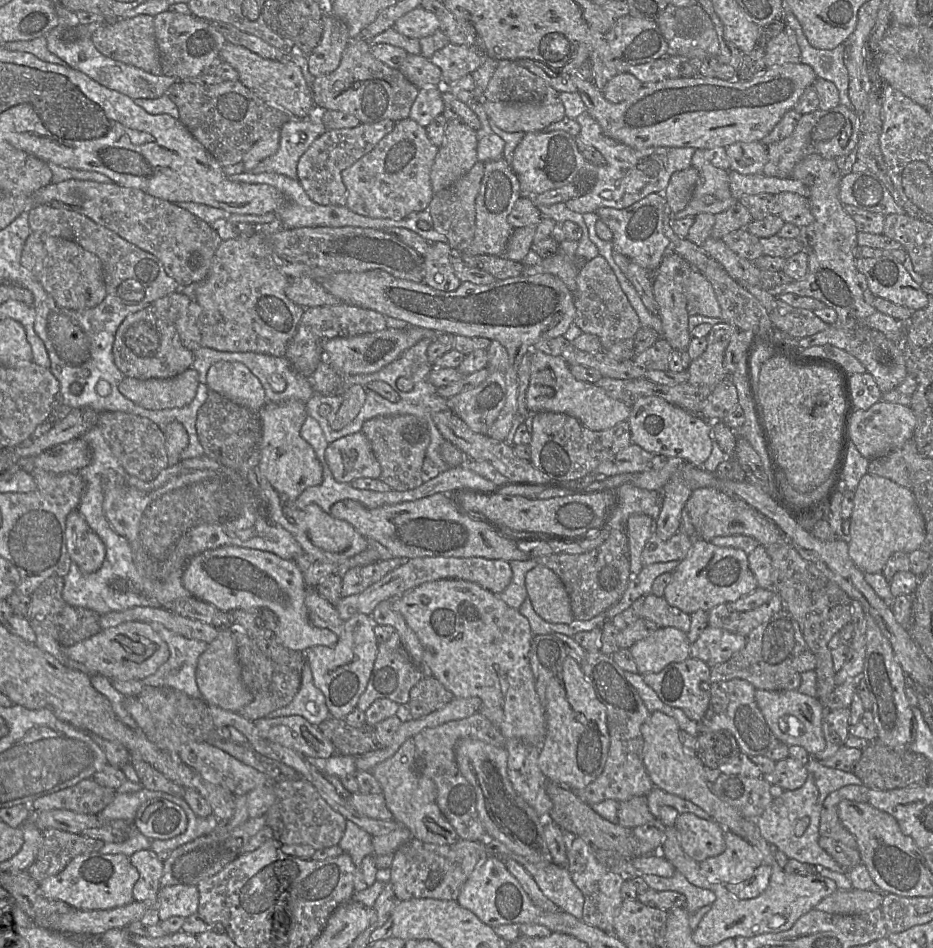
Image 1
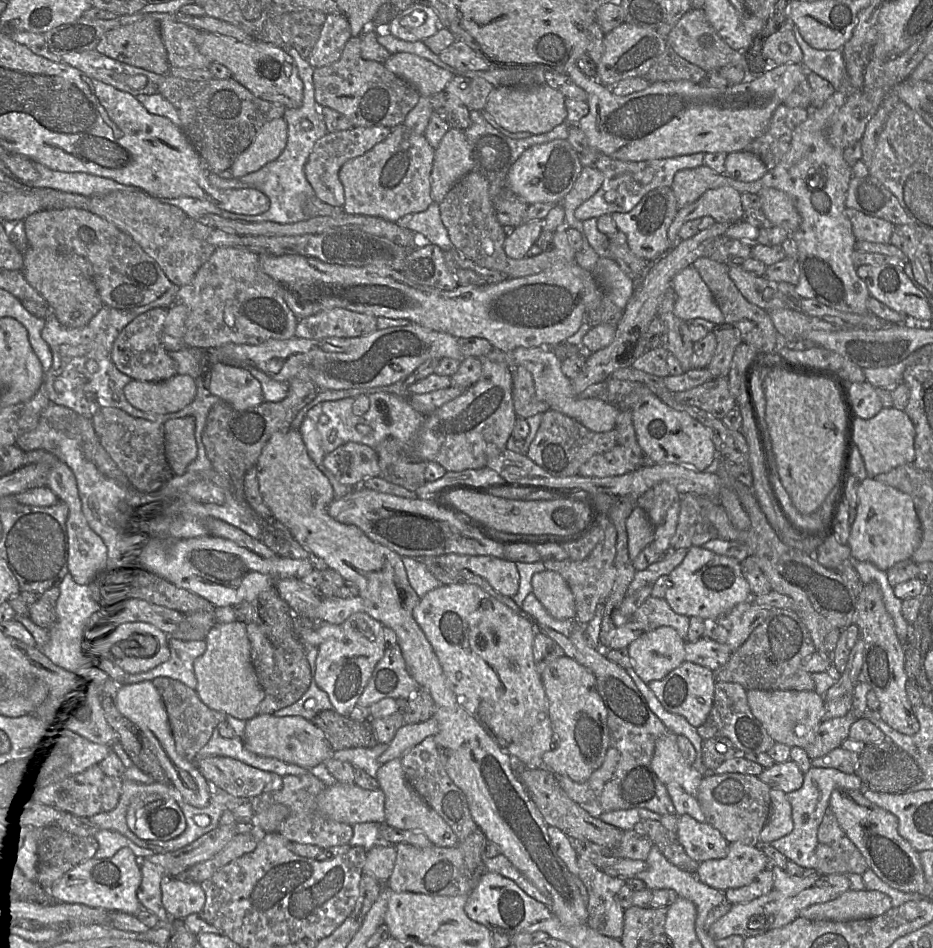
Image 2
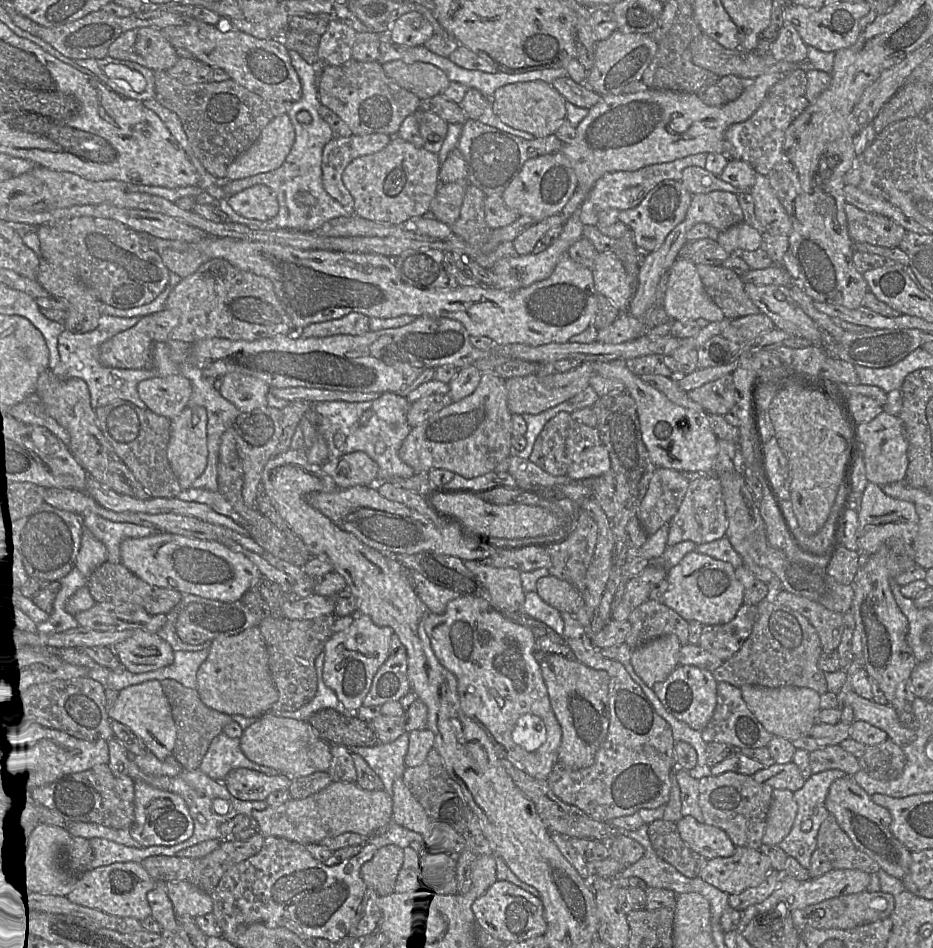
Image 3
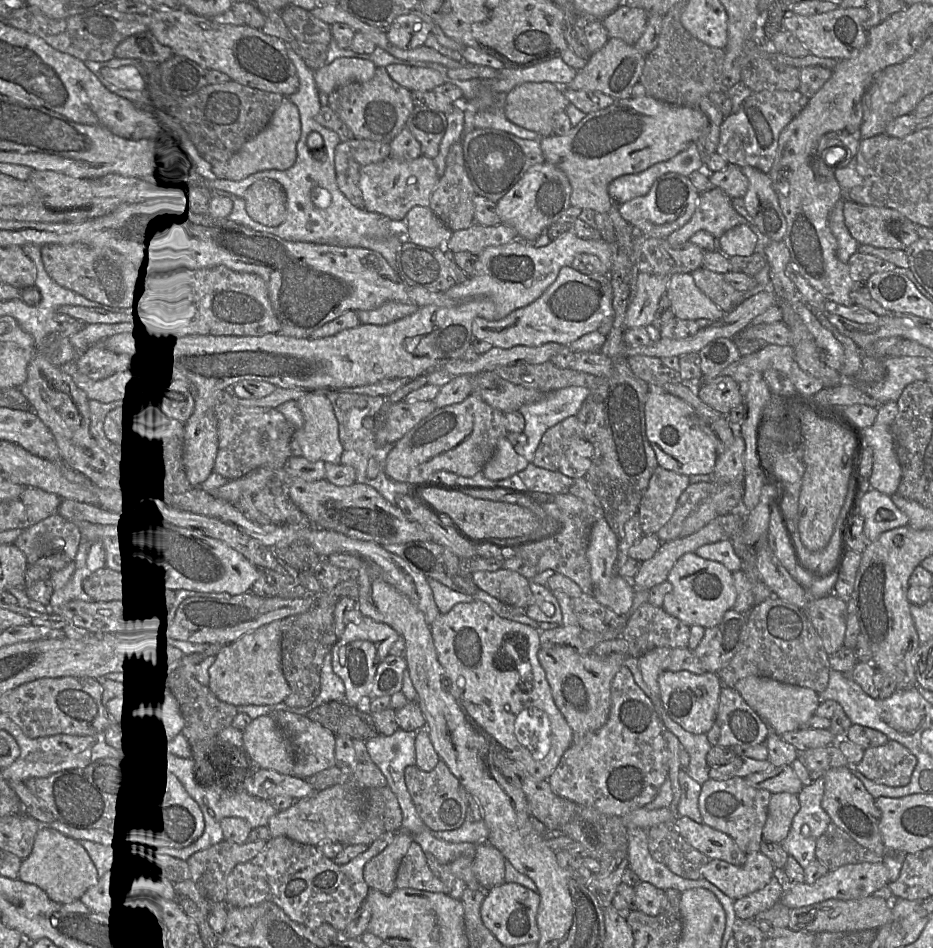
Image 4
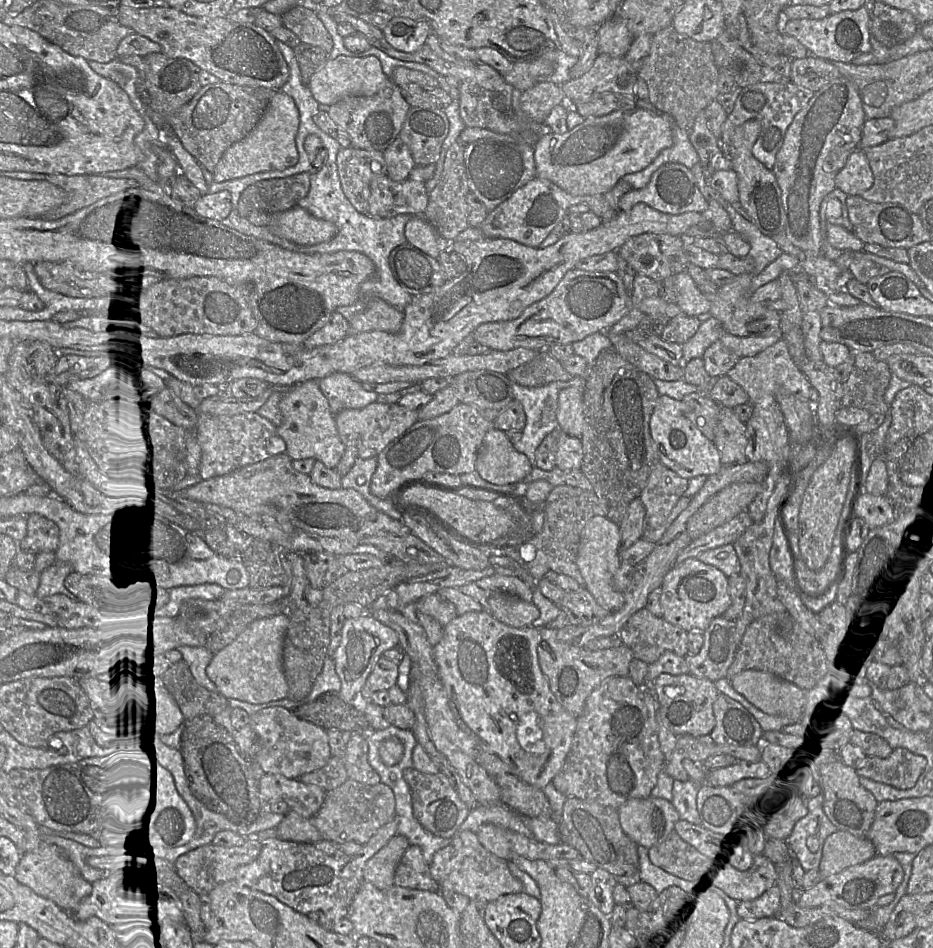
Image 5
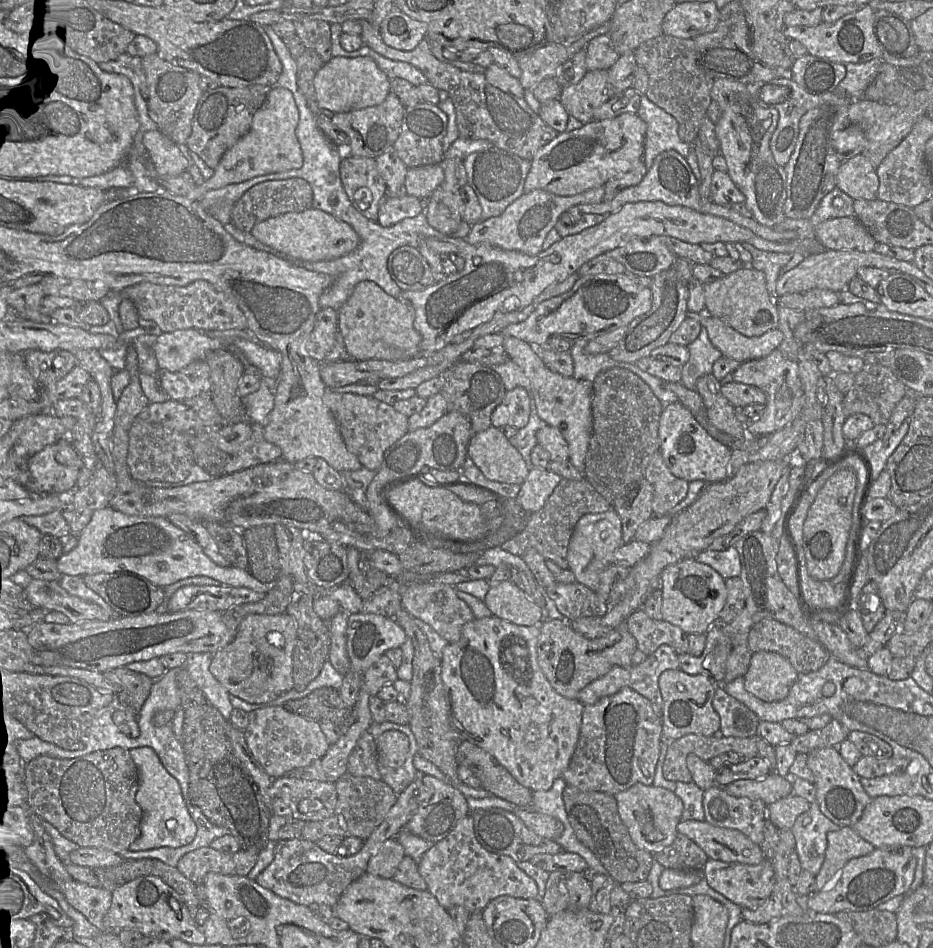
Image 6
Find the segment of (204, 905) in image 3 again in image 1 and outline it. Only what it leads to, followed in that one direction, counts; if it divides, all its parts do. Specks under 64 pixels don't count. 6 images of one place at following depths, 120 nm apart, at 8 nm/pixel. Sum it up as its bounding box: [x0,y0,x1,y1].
[157,885,199,922]

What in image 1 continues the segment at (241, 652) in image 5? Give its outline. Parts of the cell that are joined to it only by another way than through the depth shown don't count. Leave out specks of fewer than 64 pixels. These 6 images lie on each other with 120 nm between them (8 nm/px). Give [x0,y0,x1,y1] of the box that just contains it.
[196,629,253,713]

